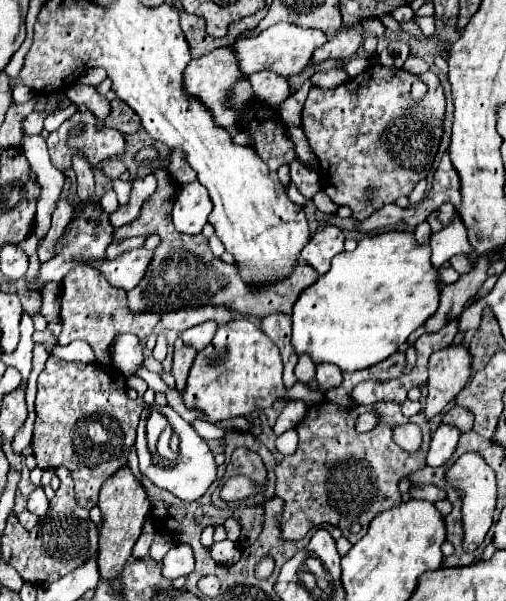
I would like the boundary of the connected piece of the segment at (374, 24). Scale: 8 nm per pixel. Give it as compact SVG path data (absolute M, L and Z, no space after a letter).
M365 20L363 30L369 34L375 34L377 38L385 38L385 26L381 20Z

